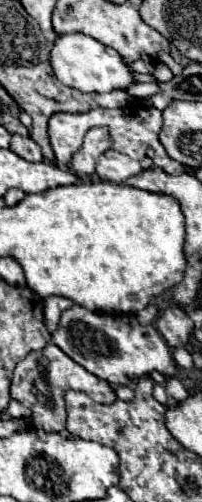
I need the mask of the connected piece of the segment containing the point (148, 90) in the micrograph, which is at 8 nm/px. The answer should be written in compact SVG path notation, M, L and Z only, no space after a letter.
M136 82L136 85L140 85L140 87L136 87L136 89L138 89L138 95L131 95L131 96L135 96L142 100L148 100L151 96L160 91L158 85L154 82L146 82L146 83Z

